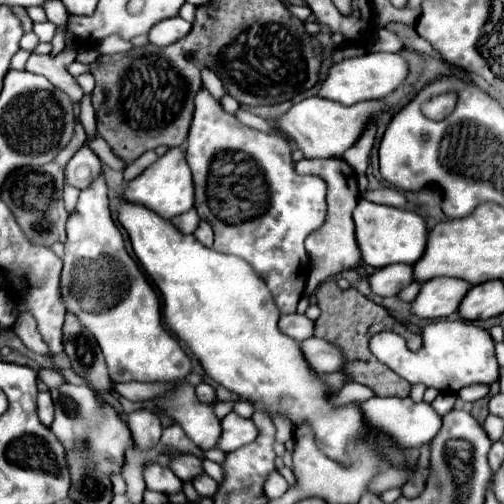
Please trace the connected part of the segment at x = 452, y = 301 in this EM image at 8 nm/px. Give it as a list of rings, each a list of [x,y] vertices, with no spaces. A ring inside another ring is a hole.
[[[431,278],[423,282],[419,296],[411,302],[411,310],[421,318],[447,318],[457,312],[471,284],[459,278]]]

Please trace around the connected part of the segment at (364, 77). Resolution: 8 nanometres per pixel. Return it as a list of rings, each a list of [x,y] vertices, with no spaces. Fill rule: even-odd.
[[[367,52],[363,56],[355,56],[355,58],[347,58],[343,62],[337,62],[331,66],[319,96],[341,102],[345,106],[363,102],[363,100],[379,100],[383,96],[387,96],[389,92],[393,92],[409,74],[409,66],[403,60],[403,56],[399,54],[387,54],[387,52]]]

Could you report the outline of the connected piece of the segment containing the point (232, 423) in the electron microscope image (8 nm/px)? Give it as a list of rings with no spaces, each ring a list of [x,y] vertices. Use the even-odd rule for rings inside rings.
[[[229,412],[223,420],[221,420],[221,438],[217,448],[221,448],[223,452],[233,452],[249,442],[253,442],[257,438],[257,426],[253,424],[253,420],[241,418],[235,412]]]

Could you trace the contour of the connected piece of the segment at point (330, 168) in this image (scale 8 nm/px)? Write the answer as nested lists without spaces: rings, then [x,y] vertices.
[[[305,158],[295,164],[295,170],[299,174],[317,174],[327,182],[327,220],[319,230],[311,232],[305,240],[305,250],[313,262],[313,268],[305,286],[305,294],[311,296],[315,288],[329,276],[335,276],[349,268],[357,268],[361,264],[361,252],[355,240],[355,226],[351,218],[353,208],[359,202],[359,186],[357,186],[357,176],[353,168],[339,158],[317,158],[317,160]]]

